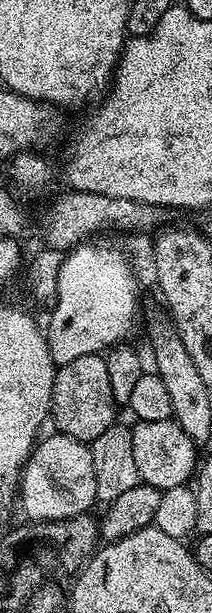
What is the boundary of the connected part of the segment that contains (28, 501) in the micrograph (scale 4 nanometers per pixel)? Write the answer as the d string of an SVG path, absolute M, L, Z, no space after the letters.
M45 434L33 448L18 488L19 506L24 506L32 521L41 523L53 523L91 512L92 503L97 502L91 446L69 435L51 434Z

